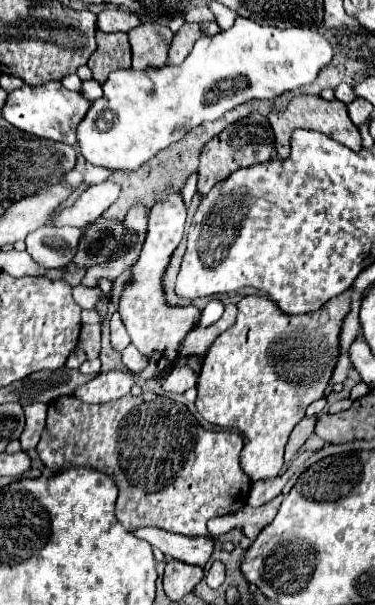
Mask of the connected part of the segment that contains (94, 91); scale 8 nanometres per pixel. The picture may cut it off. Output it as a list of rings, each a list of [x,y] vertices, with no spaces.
[[[94,79],[82,82],[81,93],[85,98],[94,101],[103,95],[102,86]]]

